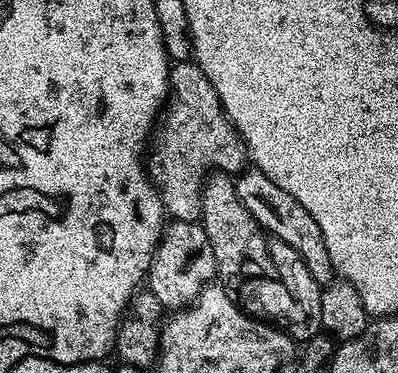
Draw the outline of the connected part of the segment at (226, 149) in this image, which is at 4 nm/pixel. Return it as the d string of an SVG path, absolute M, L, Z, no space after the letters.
M190 61L173 63L170 66L167 115L168 111L169 120L165 124L164 122L160 124L162 127L161 136L157 139L157 152L154 153L153 160L148 160L147 170L149 178L153 180L153 186L161 195L166 216L170 220L178 219L196 223L201 217L201 184L206 174L212 171L240 172L247 163L245 142L242 141L240 133L234 129L232 121L225 116L211 81L207 81L207 77L201 72L197 63Z

